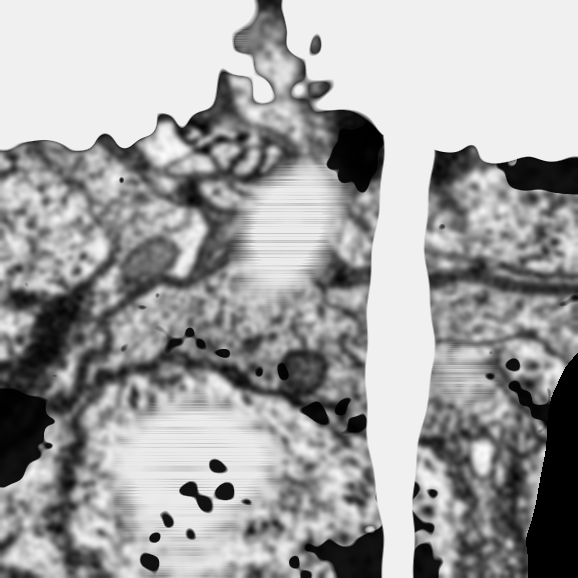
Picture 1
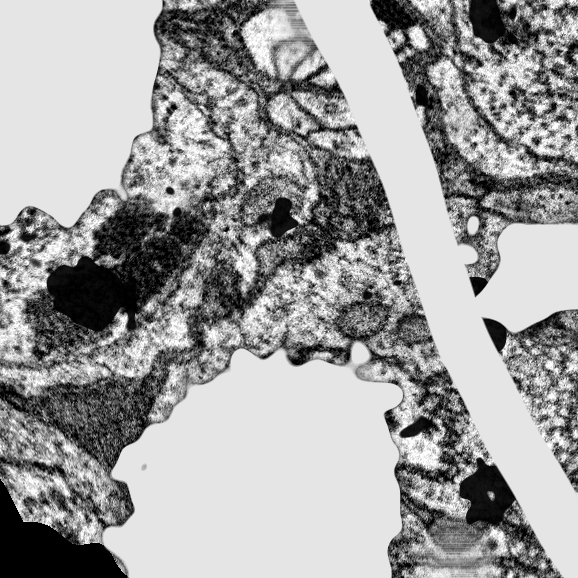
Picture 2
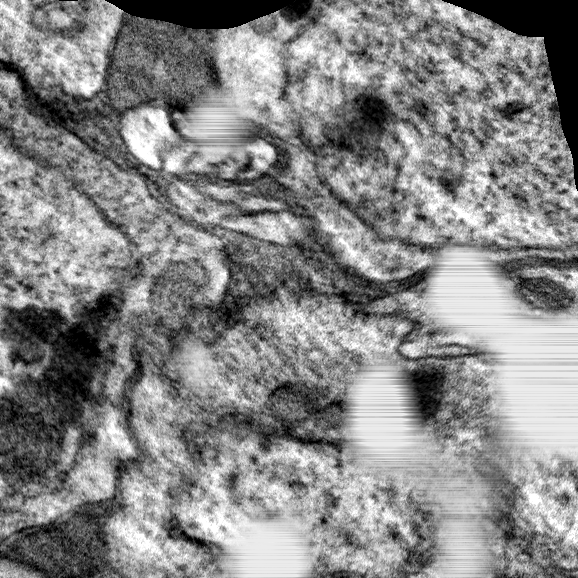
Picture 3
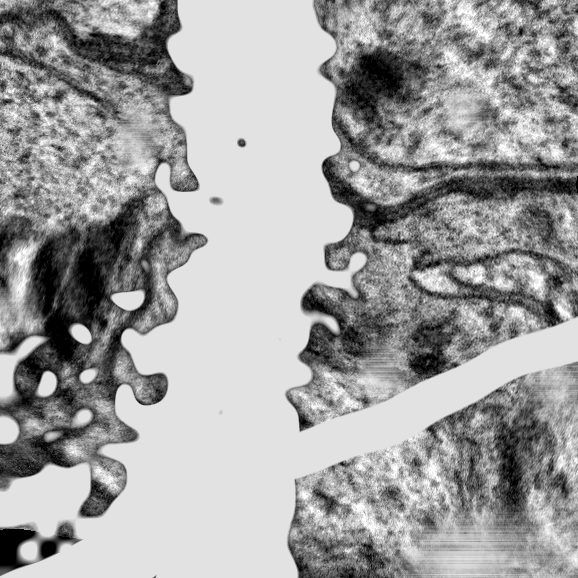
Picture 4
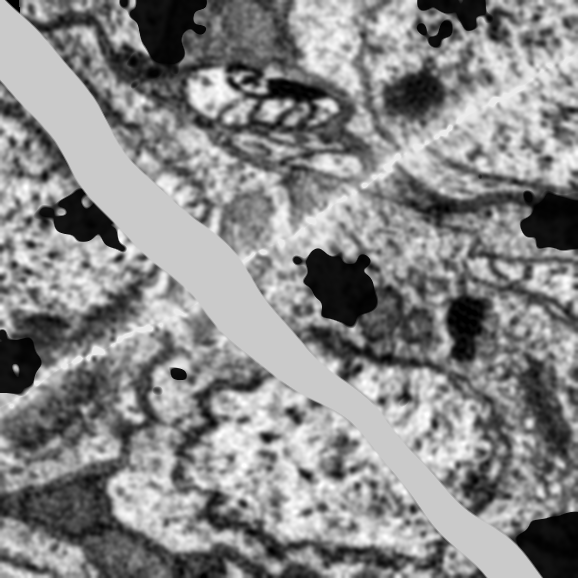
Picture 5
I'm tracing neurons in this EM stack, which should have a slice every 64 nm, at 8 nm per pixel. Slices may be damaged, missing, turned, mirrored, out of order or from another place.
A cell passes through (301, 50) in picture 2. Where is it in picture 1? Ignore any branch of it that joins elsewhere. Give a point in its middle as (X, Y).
(202, 163)

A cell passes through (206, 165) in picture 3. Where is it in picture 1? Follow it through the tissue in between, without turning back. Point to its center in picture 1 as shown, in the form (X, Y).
(224, 152)

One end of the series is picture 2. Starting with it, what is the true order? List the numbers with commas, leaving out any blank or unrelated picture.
2, 3, 5, 4, 1

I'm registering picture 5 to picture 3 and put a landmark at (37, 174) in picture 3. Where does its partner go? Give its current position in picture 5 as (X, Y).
(60, 186)

